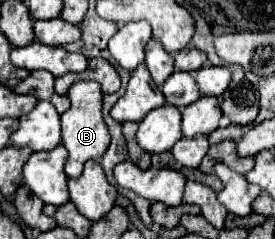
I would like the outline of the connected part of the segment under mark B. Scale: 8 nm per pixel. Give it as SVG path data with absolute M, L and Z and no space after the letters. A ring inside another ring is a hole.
M79 81L71 85L69 89L69 99L71 107L61 115L61 127L63 127L63 145L69 151L69 159L65 163L65 173L67 177L79 177L83 173L83 165L89 159L99 159L105 151L107 145L111 143L111 135L107 131L107 125L103 121L103 93L97 81Z

